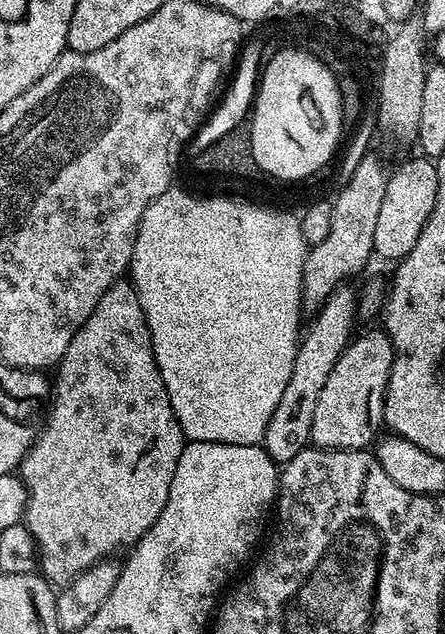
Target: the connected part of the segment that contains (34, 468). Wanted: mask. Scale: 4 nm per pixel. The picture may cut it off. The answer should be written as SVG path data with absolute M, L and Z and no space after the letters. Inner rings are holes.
M121 280L113 284L98 300L94 312L74 332L74 340L66 348L66 352L60 357L55 367L56 382L54 378L54 398L56 403L44 422L44 431L35 435L32 447L25 454L18 467L18 477L24 484L26 501L24 504L23 525L28 527L32 539L36 542L38 555L38 570L49 583L67 584L73 582L82 571L90 568L95 562L102 562L116 556L116 553L125 546L135 546L145 532L152 527L154 520L162 516L162 508L166 508L166 500L170 496L170 480L174 480L174 468L178 468L178 456L182 456L182 448L186 439L174 412L170 408L170 396L166 392L166 384L162 384L162 376L158 372L158 364L154 360L154 348L150 340L150 328L146 324L146 316L142 312L142 304L138 300L138 292L132 286L131 281Z

